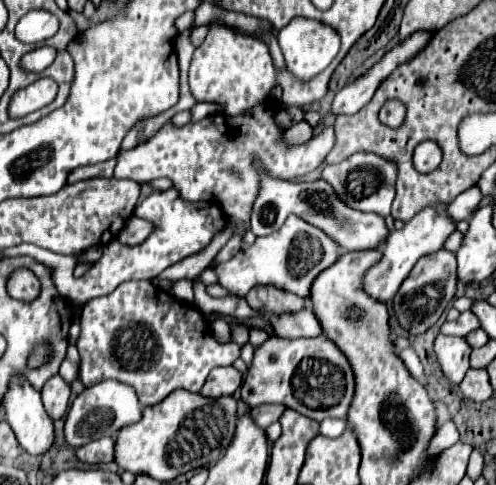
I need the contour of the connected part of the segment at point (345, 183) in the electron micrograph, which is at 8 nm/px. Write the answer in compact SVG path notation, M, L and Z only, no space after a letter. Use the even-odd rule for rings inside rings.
M357 152L339 164L329 164L323 168L321 178L333 186L335 194L351 208L361 212L375 212L379 216L389 216L391 202L395 198L395 174L397 168L393 162L379 158L369 152Z

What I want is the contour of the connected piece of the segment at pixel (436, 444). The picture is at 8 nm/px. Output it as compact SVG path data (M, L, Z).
M445 422L439 426L439 430L433 434L431 438L431 444L429 444L429 450L431 450L431 456L443 452L445 448L453 446L455 442L459 442L459 432L455 428L453 422Z

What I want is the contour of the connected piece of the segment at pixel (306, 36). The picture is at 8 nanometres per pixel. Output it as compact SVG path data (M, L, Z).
M295 18L293 22L289 22L277 34L277 38L279 38L279 46L283 50L287 68L301 80L309 80L313 76L317 76L321 70L325 70L329 66L329 62L339 52L339 34L331 26L325 26L325 24L313 22L313 20L305 20L305 18Z

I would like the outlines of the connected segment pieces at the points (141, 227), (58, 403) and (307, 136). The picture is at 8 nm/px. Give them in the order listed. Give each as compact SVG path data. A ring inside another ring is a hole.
M133 216L133 218L127 220L127 224L123 226L123 230L121 230L121 234L117 236L117 240L119 240L121 244L127 244L127 246L137 246L137 244L145 242L145 238L147 238L151 232L153 232L153 224L151 224L151 222L145 222L145 220Z
M57 376L57 378L51 378L43 390L41 390L41 398L43 398L43 406L47 410L47 414L53 418L53 420L59 420L63 418L65 410L67 410L67 404L69 404L69 384Z
M299 122L291 130L287 130L283 136L285 136L285 142L289 142L289 146L297 146L297 144L309 142L313 138L313 128L305 122Z

